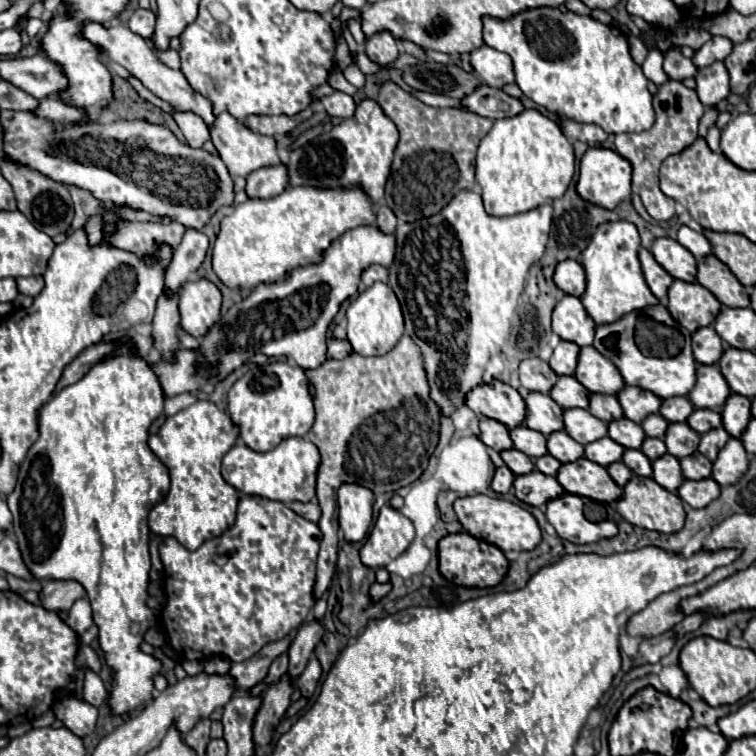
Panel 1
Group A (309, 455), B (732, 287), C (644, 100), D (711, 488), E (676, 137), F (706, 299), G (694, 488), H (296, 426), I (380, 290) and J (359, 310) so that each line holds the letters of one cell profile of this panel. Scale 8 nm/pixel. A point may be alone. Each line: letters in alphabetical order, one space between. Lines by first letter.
A
B
C
D G
E
F
H
I J

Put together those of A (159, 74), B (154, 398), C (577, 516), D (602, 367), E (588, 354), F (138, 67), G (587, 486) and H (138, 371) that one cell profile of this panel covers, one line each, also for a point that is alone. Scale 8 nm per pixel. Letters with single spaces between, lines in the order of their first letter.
A F
B H
C
D E
G

